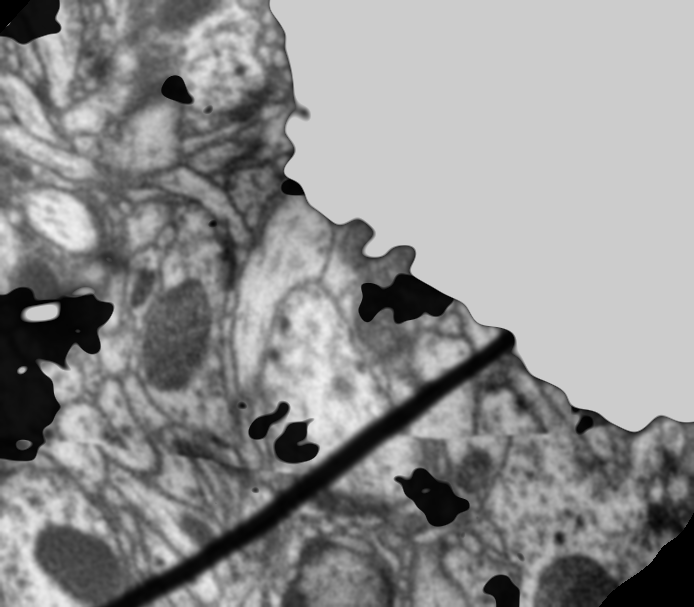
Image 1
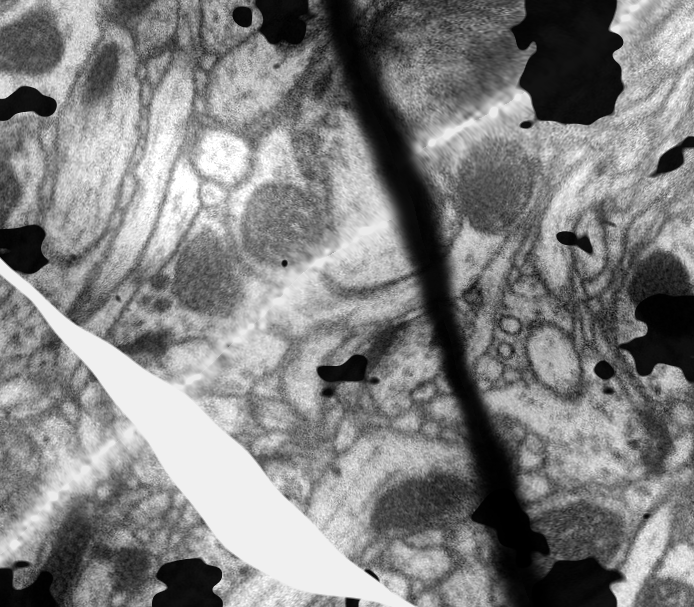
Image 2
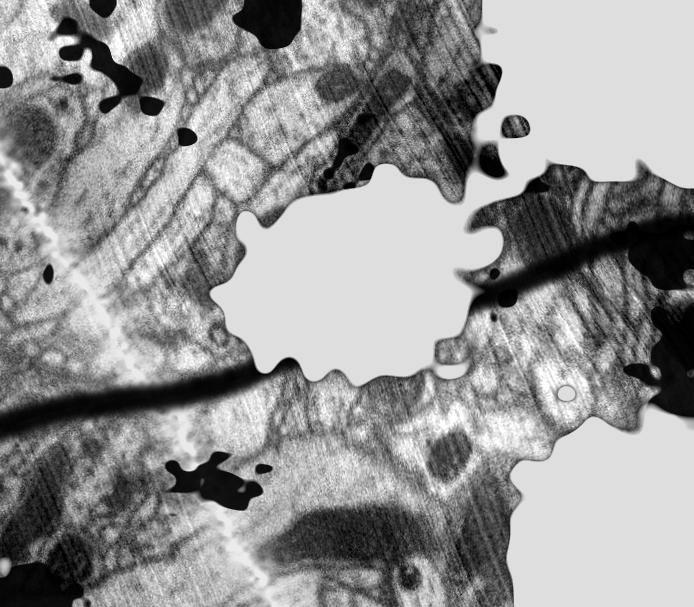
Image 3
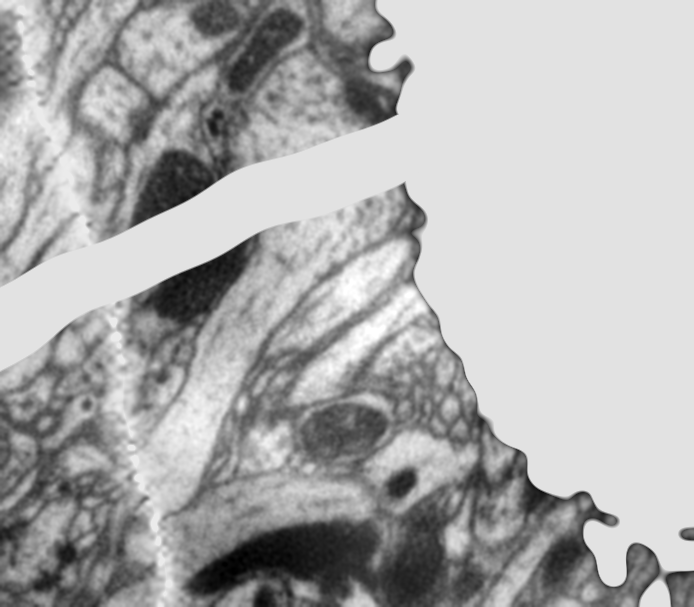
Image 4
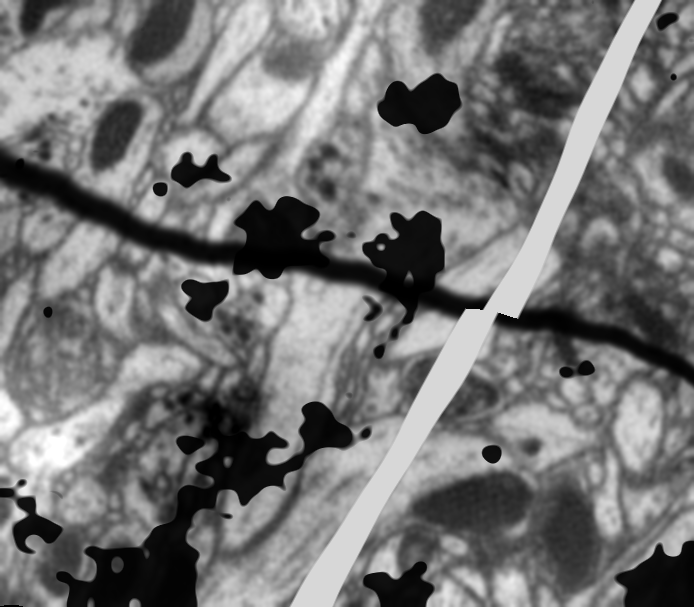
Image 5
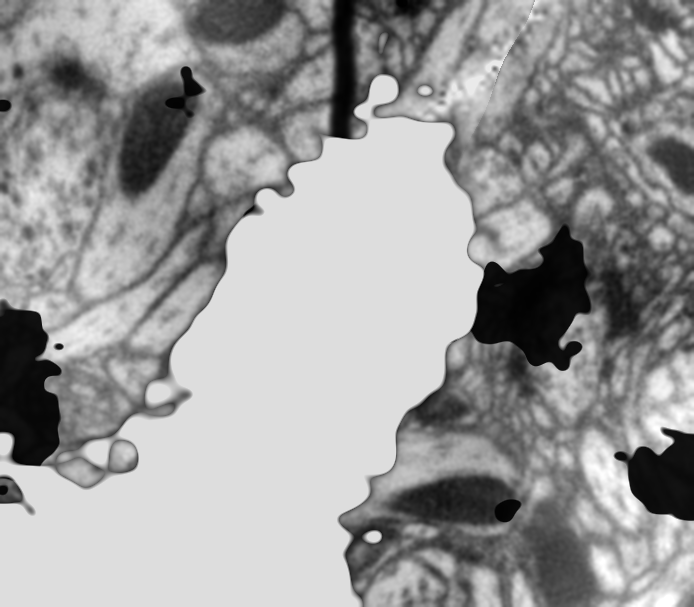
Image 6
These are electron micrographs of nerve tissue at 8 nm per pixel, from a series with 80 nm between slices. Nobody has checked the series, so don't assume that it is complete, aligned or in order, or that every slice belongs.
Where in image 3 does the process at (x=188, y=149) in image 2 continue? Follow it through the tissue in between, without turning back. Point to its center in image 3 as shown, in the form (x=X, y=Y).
(x=196, y=214)

